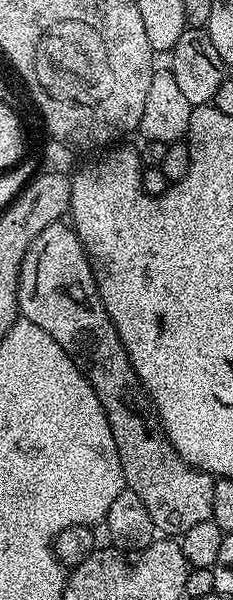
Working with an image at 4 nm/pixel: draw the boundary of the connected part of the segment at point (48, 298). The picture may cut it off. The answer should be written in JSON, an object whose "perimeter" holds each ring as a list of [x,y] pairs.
{"perimeter":[[[68,222],[47,225],[47,229],[43,229],[43,233],[39,233],[35,241],[31,241],[25,260],[21,262],[17,282],[17,307],[20,318],[31,321],[31,325],[39,325],[43,333],[55,337],[55,345],[59,345],[61,352],[71,357],[77,368],[85,372],[87,381],[91,389],[95,389],[95,397],[99,397],[99,405],[103,405],[103,413],[111,425],[111,437],[115,437],[115,449],[119,449],[119,461],[123,465],[125,486],[135,493],[135,497],[139,497],[139,501],[143,501],[143,509],[151,513],[154,528],[166,536],[181,537],[177,535],[184,531],[196,532],[202,523],[210,522],[214,476],[183,461],[175,445],[171,445],[166,437],[148,393],[137,381],[137,374],[115,329],[113,319],[103,305],[97,279],[93,275],[93,264],[90,263],[77,232]]]}

